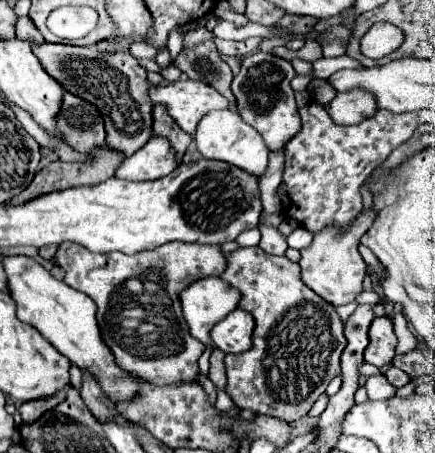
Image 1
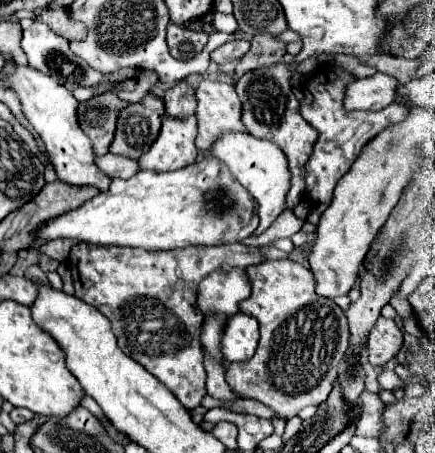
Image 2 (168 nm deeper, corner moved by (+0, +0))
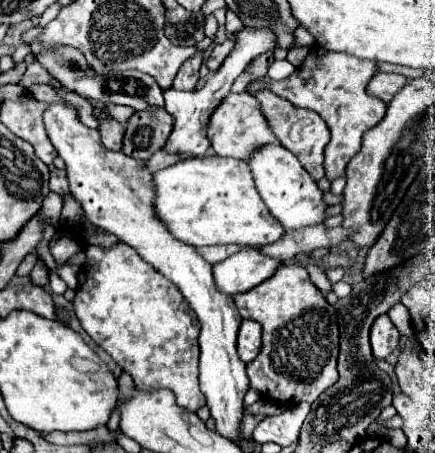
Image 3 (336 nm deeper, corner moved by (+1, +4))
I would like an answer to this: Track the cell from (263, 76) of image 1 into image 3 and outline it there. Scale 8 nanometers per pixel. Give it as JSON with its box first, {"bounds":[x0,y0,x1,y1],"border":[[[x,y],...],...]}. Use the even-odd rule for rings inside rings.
{"bounds":[257,90,331,178],"border":[[[263,90],[257,92],[257,100],[261,102],[261,110],[263,114],[269,118],[269,124],[273,126],[273,130],[277,132],[277,138],[281,140],[281,144],[285,148],[289,148],[289,152],[293,152],[299,162],[305,166],[305,170],[313,176],[313,178],[323,178],[325,176],[325,168],[323,168],[323,160],[325,160],[325,146],[331,140],[329,128],[325,124],[325,120],[321,116],[317,116],[315,112],[309,112],[305,108],[295,108],[291,102],[285,102],[283,98],[277,98],[277,94]]]}

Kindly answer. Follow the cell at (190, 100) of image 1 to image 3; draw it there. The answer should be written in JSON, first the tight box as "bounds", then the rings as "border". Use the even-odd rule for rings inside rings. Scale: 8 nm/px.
{"bounds":[209,92,281,162],"border":[[[247,92],[241,94],[229,94],[229,98],[225,98],[225,102],[221,102],[221,106],[213,112],[213,118],[209,122],[209,138],[211,138],[211,146],[215,150],[217,156],[227,156],[227,158],[237,158],[243,162],[249,162],[253,150],[267,146],[267,144],[281,144],[277,140],[277,136],[273,134],[273,130],[269,128],[267,118],[261,112],[261,104],[257,98],[253,98]]]}

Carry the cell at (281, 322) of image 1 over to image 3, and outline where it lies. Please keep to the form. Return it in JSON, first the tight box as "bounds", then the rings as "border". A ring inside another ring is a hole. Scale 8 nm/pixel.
{"bounds":[235,264,339,404],"border":[[[283,264],[273,278],[267,282],[235,296],[239,314],[245,320],[255,320],[263,326],[263,348],[259,356],[247,364],[247,374],[251,388],[263,394],[265,400],[281,404],[299,404],[315,402],[325,388],[337,382],[337,354],[339,354],[339,326],[335,308],[325,300],[325,296],[309,280],[309,272],[297,264]]]}

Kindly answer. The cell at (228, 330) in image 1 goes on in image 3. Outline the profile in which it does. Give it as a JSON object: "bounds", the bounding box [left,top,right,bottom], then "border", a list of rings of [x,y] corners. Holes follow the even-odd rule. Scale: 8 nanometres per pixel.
{"bounds":[237,320,261,362],"border":[[[243,320],[239,338],[237,338],[237,350],[239,350],[239,358],[243,362],[255,360],[255,356],[261,350],[261,324],[257,324],[253,320]]]}

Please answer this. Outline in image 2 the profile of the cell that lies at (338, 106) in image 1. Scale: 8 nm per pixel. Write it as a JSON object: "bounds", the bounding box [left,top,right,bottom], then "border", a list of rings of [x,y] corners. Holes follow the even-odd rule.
{"bounds":[346,72,398,110],"border":[[[376,72],[370,78],[356,78],[346,86],[346,110],[382,110],[396,100],[398,80]]]}

